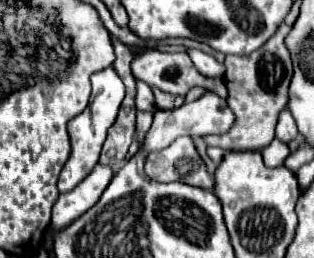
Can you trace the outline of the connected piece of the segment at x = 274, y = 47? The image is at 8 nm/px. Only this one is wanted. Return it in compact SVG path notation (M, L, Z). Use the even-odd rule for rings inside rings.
M282 24L276 36L272 36L264 44L264 48L260 48L258 52L252 52L250 56L226 56L224 76L230 90L228 104L236 114L236 128L222 136L206 136L208 146L220 146L224 150L234 150L234 148L256 150L256 148L268 146L274 140L278 114L288 104L288 86L294 74L288 48L284 46L284 38L288 36L288 32L290 32L290 26ZM268 58L280 58L280 60L268 60ZM232 134L234 134L234 142L232 142Z

